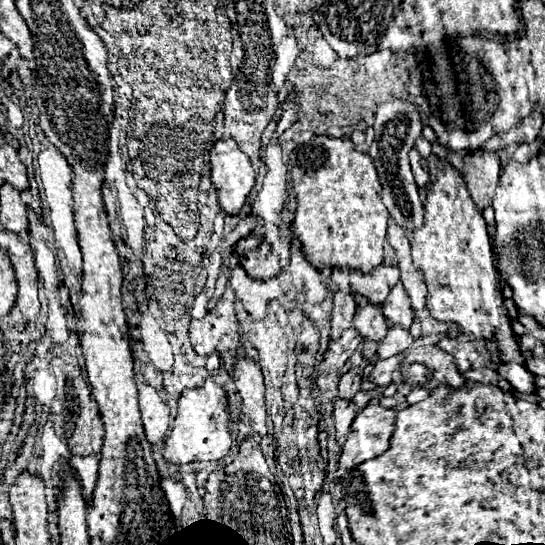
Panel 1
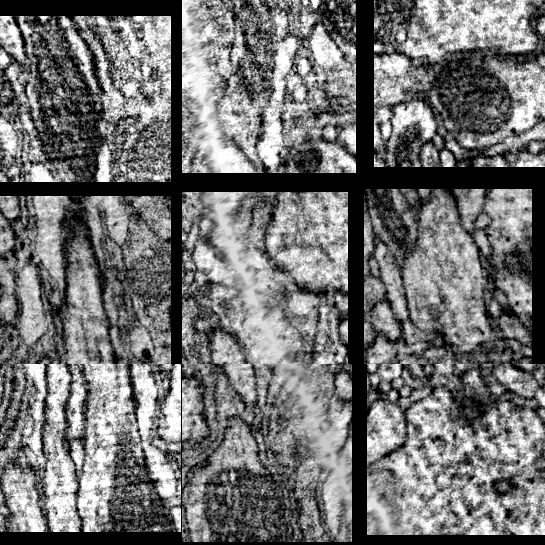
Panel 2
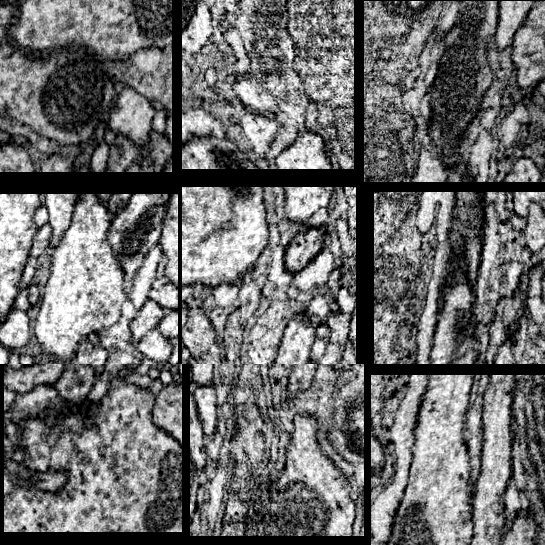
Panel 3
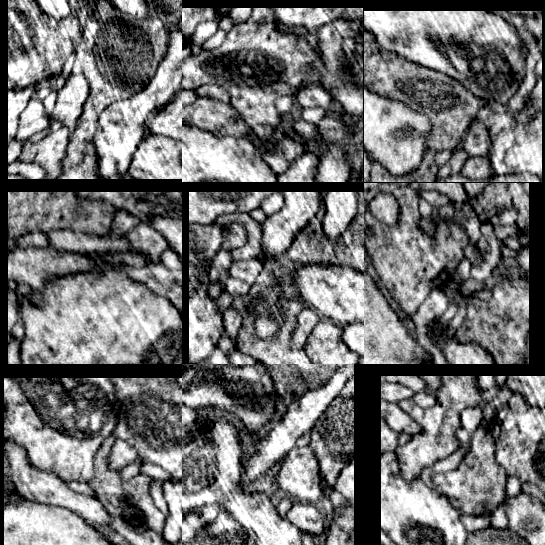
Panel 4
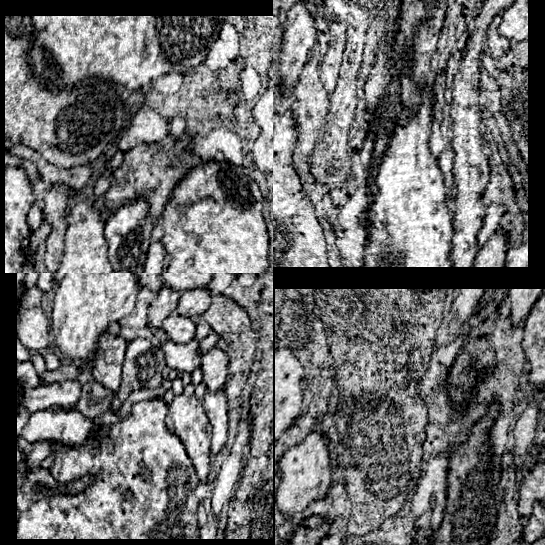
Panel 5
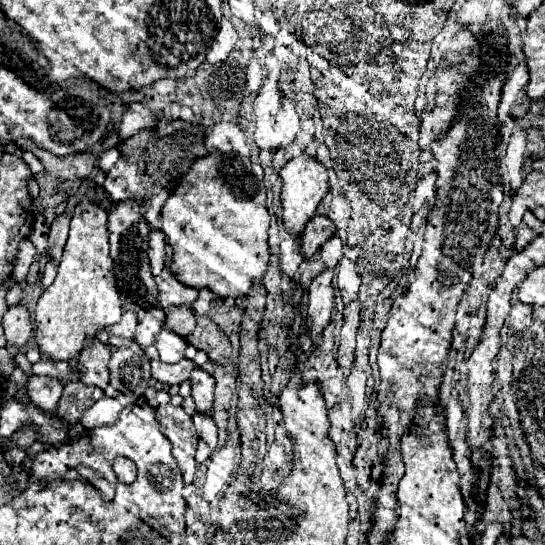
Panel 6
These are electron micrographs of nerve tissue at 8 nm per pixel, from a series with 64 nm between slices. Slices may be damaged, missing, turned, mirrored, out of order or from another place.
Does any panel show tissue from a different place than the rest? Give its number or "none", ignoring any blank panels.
4

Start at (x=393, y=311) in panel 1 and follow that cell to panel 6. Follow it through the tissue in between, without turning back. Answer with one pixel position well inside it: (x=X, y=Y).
(x=151, y=323)

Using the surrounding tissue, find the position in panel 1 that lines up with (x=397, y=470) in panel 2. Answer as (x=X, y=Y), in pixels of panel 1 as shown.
(x=379, y=469)

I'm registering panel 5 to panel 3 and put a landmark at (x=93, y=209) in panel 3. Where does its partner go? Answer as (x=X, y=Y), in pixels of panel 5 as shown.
(x=91, y=209)

